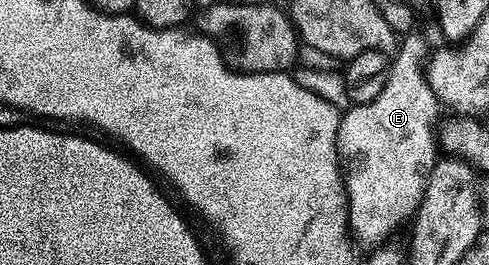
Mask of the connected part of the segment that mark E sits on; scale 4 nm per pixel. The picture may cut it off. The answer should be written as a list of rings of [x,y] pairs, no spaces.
[[[418,31],[408,32],[397,44],[389,62],[386,85],[374,101],[353,104],[341,114],[336,134],[336,148],[340,154],[340,169],[344,172],[344,192],[348,195],[348,226],[361,244],[381,244],[392,228],[399,225],[408,209],[420,206],[426,181],[438,158],[437,127],[442,112],[435,93],[426,77],[426,58],[429,56],[425,39]]]

